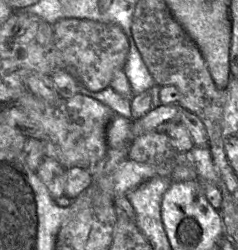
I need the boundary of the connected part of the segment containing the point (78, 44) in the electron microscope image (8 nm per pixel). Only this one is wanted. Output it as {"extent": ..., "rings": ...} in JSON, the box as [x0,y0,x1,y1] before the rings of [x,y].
{"extent":[53,18,129,92],"rings":[[[65,18],[53,23],[54,43],[61,53],[65,66],[74,67],[85,88],[93,92],[111,85],[114,74],[124,68],[129,40],[116,24],[107,24],[88,19]]]}

